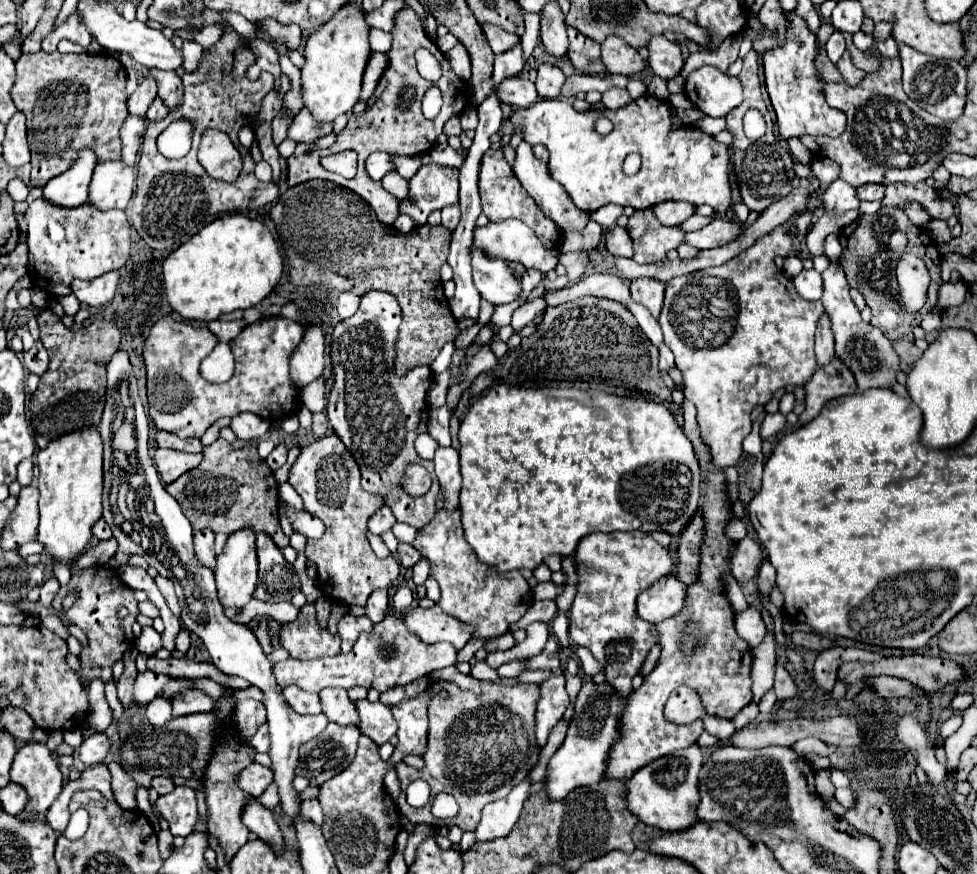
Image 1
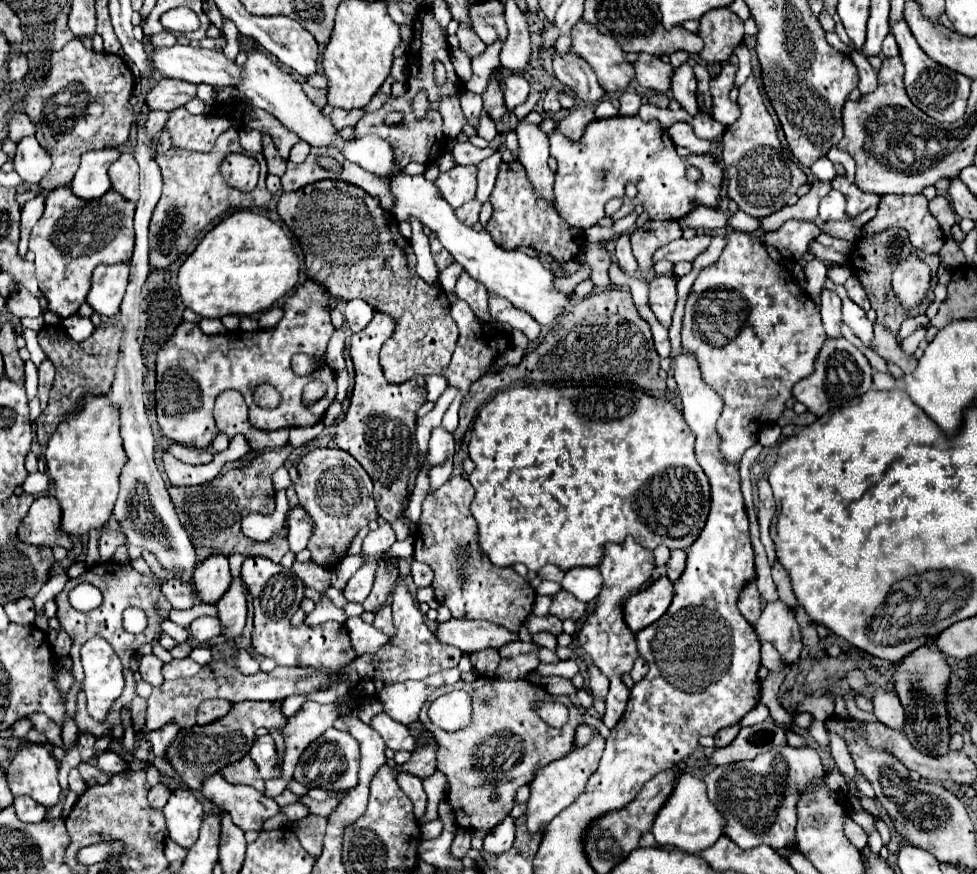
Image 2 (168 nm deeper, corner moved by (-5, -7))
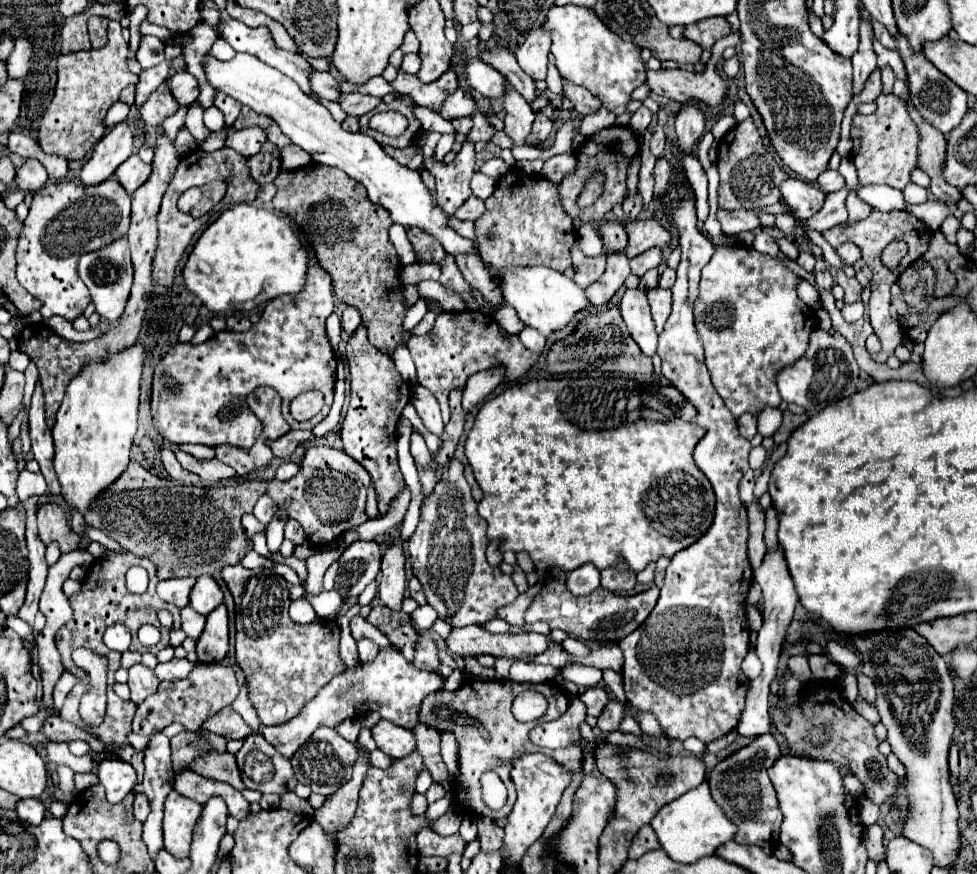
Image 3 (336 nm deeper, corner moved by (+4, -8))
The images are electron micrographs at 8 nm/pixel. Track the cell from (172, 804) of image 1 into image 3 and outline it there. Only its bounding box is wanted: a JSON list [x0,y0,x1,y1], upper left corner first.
[163,791,201,857]

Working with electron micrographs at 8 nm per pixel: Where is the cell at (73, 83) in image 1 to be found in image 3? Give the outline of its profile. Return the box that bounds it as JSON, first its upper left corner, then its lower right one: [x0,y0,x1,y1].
[37,21,137,163]

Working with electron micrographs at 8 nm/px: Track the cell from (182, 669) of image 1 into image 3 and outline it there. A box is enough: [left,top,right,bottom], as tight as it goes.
[155,659,193,681]

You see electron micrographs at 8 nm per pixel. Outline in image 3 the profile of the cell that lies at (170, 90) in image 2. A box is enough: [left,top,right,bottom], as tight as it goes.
[167,71,199,105]

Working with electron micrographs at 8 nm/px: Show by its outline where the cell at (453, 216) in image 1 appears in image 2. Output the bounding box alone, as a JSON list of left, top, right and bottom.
[456,200,482,226]

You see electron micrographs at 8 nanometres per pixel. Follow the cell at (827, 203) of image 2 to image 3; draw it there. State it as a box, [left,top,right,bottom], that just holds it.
[781,179,825,219]

